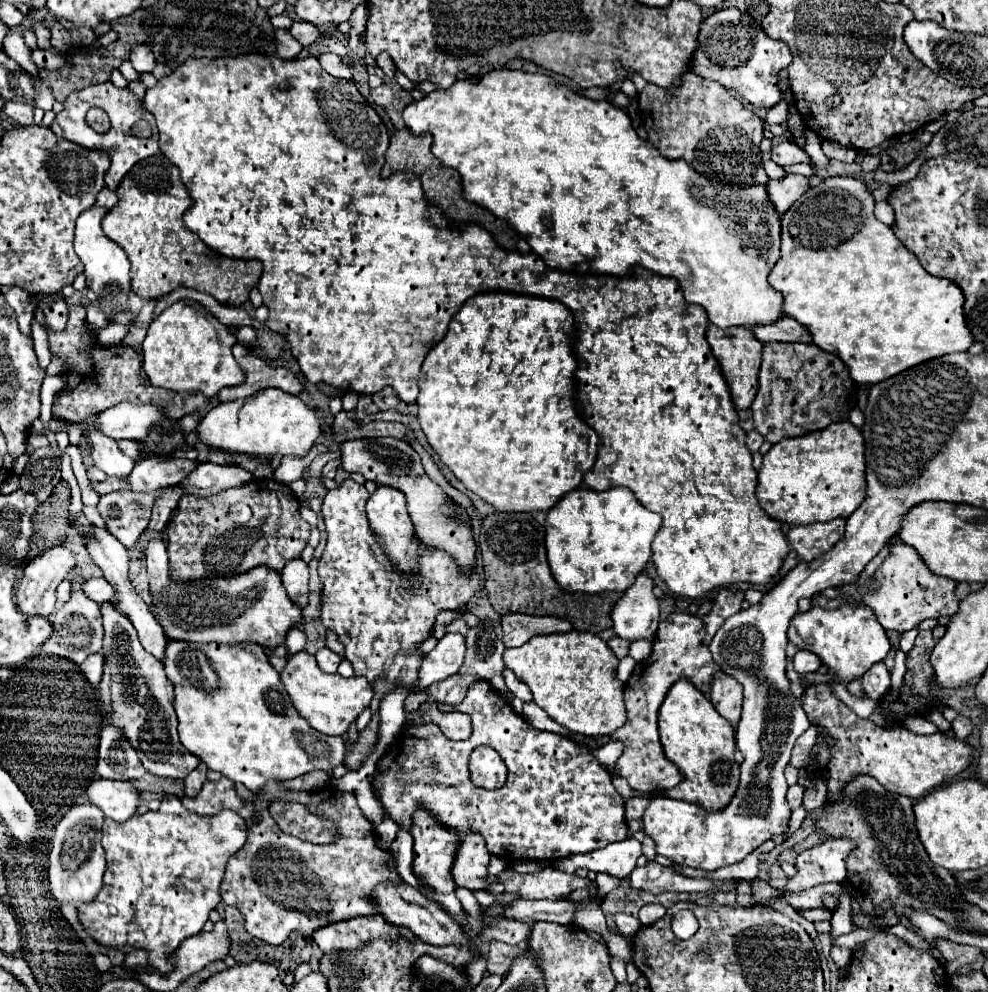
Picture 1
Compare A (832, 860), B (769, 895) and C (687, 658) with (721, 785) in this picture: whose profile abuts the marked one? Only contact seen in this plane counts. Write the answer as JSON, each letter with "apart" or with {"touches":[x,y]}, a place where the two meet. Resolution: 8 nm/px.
{"A":"apart","B":"apart","C":{"touches":[658,729]}}

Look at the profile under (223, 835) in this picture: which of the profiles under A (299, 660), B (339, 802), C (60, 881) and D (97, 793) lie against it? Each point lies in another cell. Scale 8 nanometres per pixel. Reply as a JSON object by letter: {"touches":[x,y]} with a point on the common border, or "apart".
{"A":"apart","B":{"touches":[236,850]},"C":{"touches":[106,865]},"D":{"touches":[119,821]}}

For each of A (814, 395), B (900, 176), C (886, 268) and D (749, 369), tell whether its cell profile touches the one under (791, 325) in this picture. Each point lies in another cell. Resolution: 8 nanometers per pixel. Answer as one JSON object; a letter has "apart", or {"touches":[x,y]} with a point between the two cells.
{"A":{"touches":[788,342]},"B":"apart","C":{"touches":[802,324]},"D":{"touches":[755,336]}}

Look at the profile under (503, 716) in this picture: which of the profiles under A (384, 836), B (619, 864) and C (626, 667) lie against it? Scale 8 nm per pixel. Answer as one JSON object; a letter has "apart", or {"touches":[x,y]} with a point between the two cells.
{"A":{"touches":[392,821]},"B":{"touches":[590,850]},"C":"apart"}

